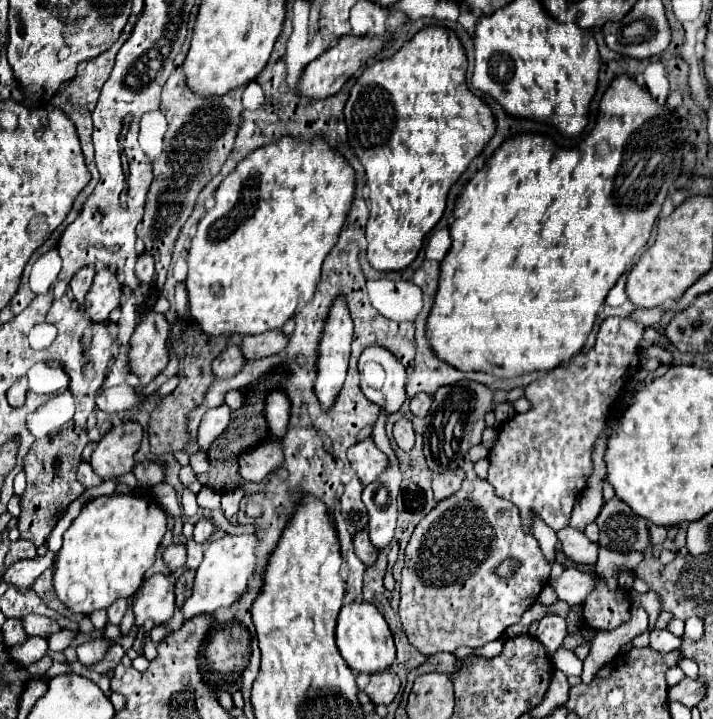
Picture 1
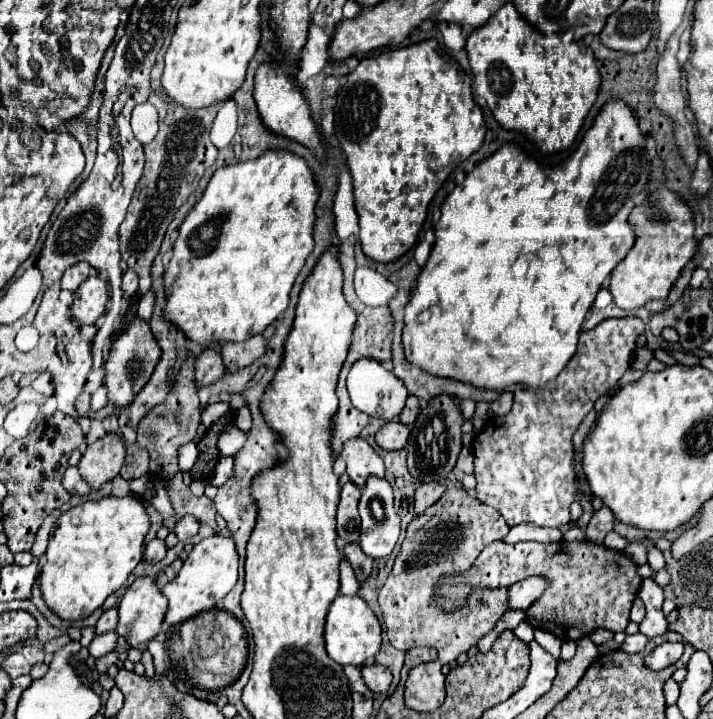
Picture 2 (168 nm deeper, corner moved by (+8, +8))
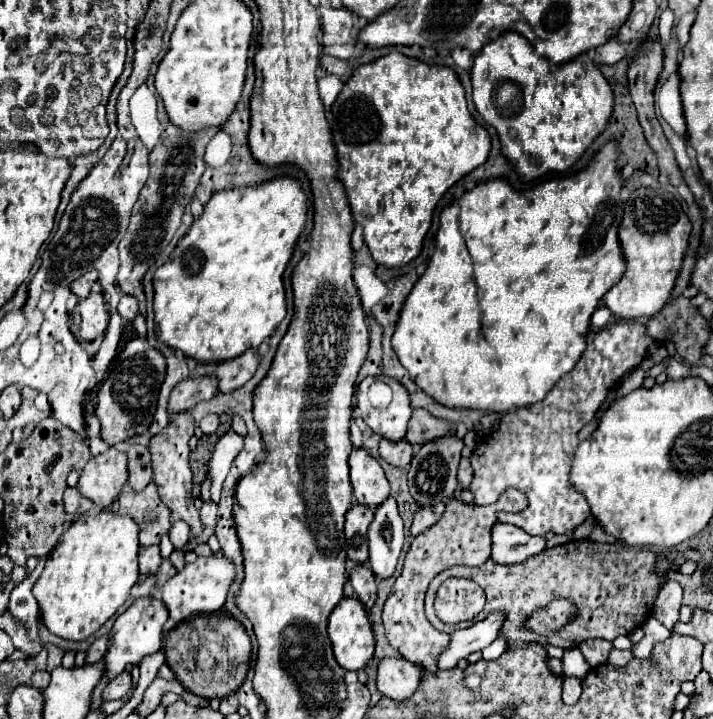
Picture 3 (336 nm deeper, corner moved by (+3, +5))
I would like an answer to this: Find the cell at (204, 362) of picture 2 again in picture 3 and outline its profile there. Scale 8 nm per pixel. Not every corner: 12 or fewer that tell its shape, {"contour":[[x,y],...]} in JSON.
{"contour":[[217,376],[181,380],[169,414],[187,412],[219,392]]}

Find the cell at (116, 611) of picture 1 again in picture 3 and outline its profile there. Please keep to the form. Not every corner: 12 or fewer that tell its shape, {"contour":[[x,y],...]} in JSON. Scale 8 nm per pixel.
{"contour":[[107,634],[97,638],[87,650],[87,662],[97,660],[107,652]]}

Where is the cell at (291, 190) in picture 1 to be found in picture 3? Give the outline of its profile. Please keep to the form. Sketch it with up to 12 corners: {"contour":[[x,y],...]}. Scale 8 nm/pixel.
{"contour":[[297,178],[219,190],[157,268],[155,334],[199,362],[285,318]]}

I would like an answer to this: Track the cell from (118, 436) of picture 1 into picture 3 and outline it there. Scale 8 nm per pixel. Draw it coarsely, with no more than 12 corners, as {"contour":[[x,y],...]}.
{"contour":[[117,448],[91,458],[79,492],[109,508],[127,482]]}

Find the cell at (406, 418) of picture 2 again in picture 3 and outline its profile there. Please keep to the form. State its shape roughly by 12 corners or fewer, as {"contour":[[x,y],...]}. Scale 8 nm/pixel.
{"contour":[[425,408],[413,410],[405,436],[423,444],[449,434],[445,420],[429,416]]}

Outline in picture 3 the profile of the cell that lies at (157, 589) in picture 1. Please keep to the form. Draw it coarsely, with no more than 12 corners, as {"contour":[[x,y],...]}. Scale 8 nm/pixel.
{"contour":[[137,598],[111,632],[105,674],[157,652],[163,600]]}

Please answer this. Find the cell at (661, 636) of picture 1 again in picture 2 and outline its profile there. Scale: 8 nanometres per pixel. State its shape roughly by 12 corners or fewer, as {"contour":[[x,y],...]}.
{"contour":[[642,633],[628,635],[620,645],[624,653],[640,653],[648,643]]}

